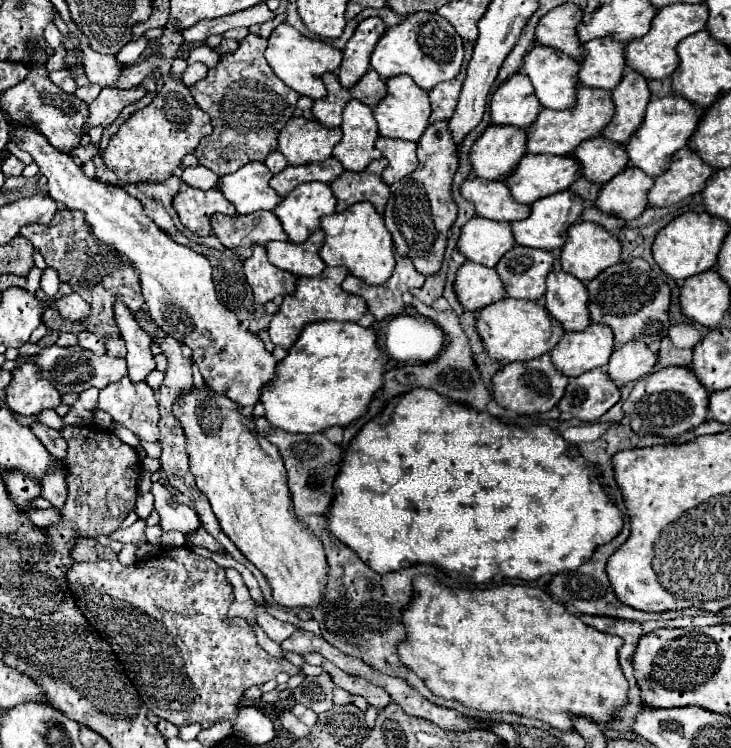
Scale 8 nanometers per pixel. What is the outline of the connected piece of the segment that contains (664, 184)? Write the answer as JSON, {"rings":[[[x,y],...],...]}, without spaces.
{"rings":[[[688,146],[680,148],[672,156],[670,168],[654,180],[654,186],[648,190],[648,206],[664,208],[678,204],[686,196],[692,196],[704,188],[704,182],[714,170],[700,160]]]}

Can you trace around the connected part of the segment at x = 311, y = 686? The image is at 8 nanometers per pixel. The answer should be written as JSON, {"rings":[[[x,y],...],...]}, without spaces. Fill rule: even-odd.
{"rings":[[[328,674],[312,676],[312,678],[306,678],[294,690],[294,698],[302,700],[308,708],[320,714],[332,708],[332,688],[334,688],[334,682]]]}

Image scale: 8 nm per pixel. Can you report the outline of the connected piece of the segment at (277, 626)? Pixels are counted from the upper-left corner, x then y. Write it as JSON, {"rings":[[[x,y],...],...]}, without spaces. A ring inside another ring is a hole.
{"rings":[[[254,602],[254,614],[256,614],[258,626],[266,632],[266,636],[272,638],[272,640],[278,642],[278,644],[280,644],[280,640],[286,640],[286,638],[296,630],[296,626],[292,626],[290,622],[280,622],[280,620],[276,620],[272,614],[268,614],[266,606],[262,606],[262,604],[258,604],[258,602]]]}

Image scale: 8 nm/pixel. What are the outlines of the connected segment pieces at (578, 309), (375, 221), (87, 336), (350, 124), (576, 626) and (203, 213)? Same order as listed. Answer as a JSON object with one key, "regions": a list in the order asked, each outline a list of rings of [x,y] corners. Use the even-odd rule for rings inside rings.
{"regions":[[[[562,270],[548,274],[544,302],[546,310],[562,324],[566,332],[584,330],[590,324],[588,292],[584,282]]],[[[354,204],[340,214],[322,216],[322,230],[326,234],[320,248],[320,258],[326,266],[346,266],[350,274],[358,276],[368,284],[384,284],[394,272],[394,248],[392,236],[384,226],[382,216],[372,204]]],[[[78,332],[78,346],[94,352],[94,354],[104,354],[106,348],[104,348],[104,340],[92,332]]],[[[358,100],[348,102],[340,128],[344,136],[334,148],[334,158],[338,158],[346,170],[362,172],[372,160],[382,156],[374,146],[378,138],[378,126],[370,106]]],[[[416,576],[414,590],[418,596],[412,600],[412,606],[408,606],[402,616],[404,624],[406,624],[408,638],[398,646],[400,662],[406,664],[410,670],[414,670],[436,696],[442,696],[448,700],[458,700],[466,708],[474,708],[480,712],[490,712],[490,714],[508,712],[508,714],[520,714],[526,718],[536,718],[544,724],[550,724],[556,730],[562,730],[562,732],[574,730],[576,716],[586,716],[588,720],[594,720],[596,724],[602,722],[602,726],[606,726],[608,722],[614,720],[614,716],[620,710],[624,710],[628,706],[628,680],[620,668],[620,662],[616,660],[620,644],[624,644],[624,642],[618,636],[604,634],[592,626],[586,626],[578,616],[570,614],[560,602],[554,602],[548,592],[544,592],[540,588],[532,588],[532,586],[518,586],[518,584],[494,586],[488,590],[452,590],[452,588],[440,584],[438,580],[434,580],[432,576]]],[[[184,188],[180,190],[172,206],[180,218],[180,222],[198,236],[210,236],[210,216],[216,212],[234,216],[236,208],[222,196],[220,190],[198,190],[198,188]]]]}

